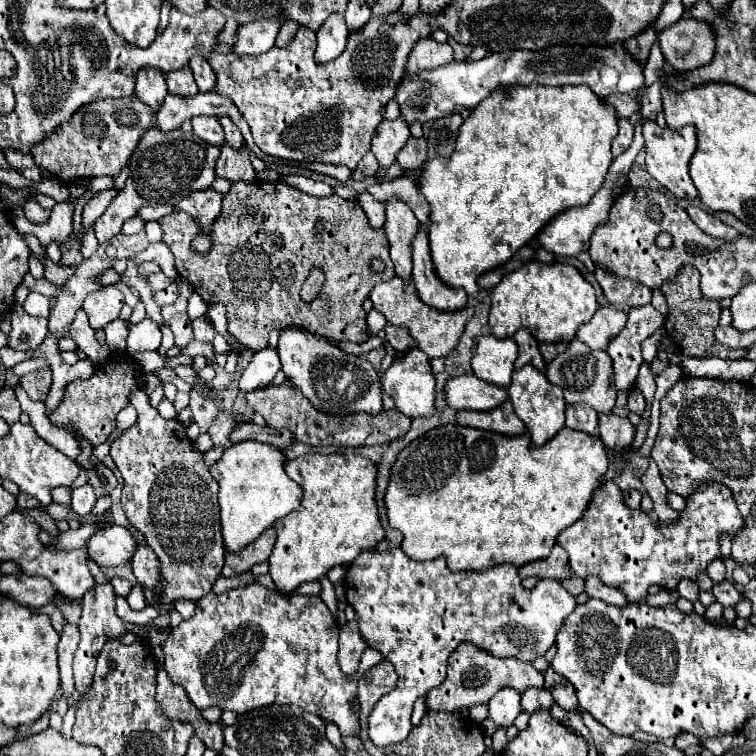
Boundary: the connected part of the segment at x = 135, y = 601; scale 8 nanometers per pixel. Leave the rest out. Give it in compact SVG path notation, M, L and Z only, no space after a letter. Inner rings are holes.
M139 584L131 588L131 592L129 592L129 596L127 596L127 602L129 602L129 606L131 606L133 610L137 610L137 612L147 606L147 602L145 602L145 598L143 598L143 588L141 588Z

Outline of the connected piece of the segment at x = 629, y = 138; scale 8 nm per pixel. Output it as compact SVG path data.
M619 120L619 134L613 140L613 156L623 154L623 150L627 150L633 142L633 126L629 124L629 120Z

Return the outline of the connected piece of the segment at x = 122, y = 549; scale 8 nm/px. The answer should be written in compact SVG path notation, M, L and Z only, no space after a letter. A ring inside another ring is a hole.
M117 524L99 530L87 542L87 556L97 562L97 566L127 564L129 558L133 558L133 550L137 550L135 536Z

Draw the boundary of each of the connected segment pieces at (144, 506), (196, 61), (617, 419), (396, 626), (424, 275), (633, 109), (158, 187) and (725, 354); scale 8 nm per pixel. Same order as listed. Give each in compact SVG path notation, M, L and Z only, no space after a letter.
M141 390L133 392L131 406L137 410L139 420L111 442L111 458L123 476L121 502L127 520L145 534L167 582L161 588L161 616L155 620L155 626L161 628L169 624L167 612L175 598L201 600L221 574L225 544L221 542L221 522L217 518L217 482L213 482L209 468L221 458L225 448L214 446L208 454L195 452L185 426L177 420L161 418Z
M193 56L189 66L193 70L199 92L211 92L213 86L215 86L215 74L213 74L213 68L209 66L209 62L205 58L201 58L201 56Z
M599 414L599 438L607 448L625 448L635 438L635 426L621 416L615 414Z
M375 548L363 550L349 564L343 588L347 602L359 616L361 636L371 648L377 648L399 674L397 688L383 696L369 716L369 738L375 746L403 742L411 734L411 712L415 700L445 682L445 664L457 644L473 642L493 656L513 656L531 662L535 656L543 656L553 646L557 630L577 606L575 598L557 580L539 580L533 590L523 588L515 566L491 566L489 570L481 570L481 574L473 574L473 570L453 574L445 566L445 558L413 562L413 558L403 554L401 548L389 552L377 552Z
M421 226L413 238L413 280L419 298L433 308L459 310L467 304L465 290L453 290L451 286L437 282L433 262L429 262L429 238L425 238L425 226Z
M615 94L615 96L609 96L605 98L607 104L615 106L619 118L629 118L631 114L641 114L641 106L639 106L639 100L633 98L633 96L627 96L627 94Z
M155 126L149 128L141 142L137 144L131 160L129 160L129 178L125 182L123 192L109 204L105 214L95 220L95 236L99 244L107 244L127 218L135 216L141 206L151 204L175 204L179 198L193 190L207 190L215 182L215 162L221 154L221 148L209 146L201 138L195 138L193 132L173 130L173 132L159 132Z
M683 266L675 278L669 282L663 282L661 292L667 298L669 304L669 314L665 318L665 330L669 340L681 350L683 356L691 358L723 358L723 360L741 360L747 356L747 350L731 350L721 346L715 340L713 330L719 326L719 316L721 316L721 304L719 300L709 300L701 294L699 288L700 274L693 266Z

